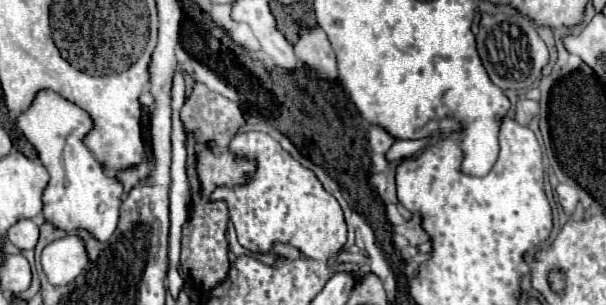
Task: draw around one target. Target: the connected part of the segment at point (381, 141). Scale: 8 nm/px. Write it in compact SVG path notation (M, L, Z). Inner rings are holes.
M372 125L368 135L370 135L370 151L372 153L386 153L396 141L396 137L392 137L384 127L378 127L378 125Z

